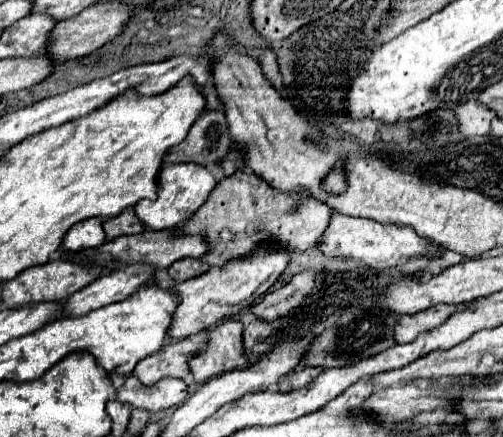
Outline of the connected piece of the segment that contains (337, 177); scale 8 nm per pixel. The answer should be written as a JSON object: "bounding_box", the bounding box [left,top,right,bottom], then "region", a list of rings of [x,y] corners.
{"bounding_box":[325,164,345,194],"region":[[[337,164],[333,168],[333,172],[325,178],[325,190],[337,194],[345,190],[345,172],[343,172],[343,164]]]}

